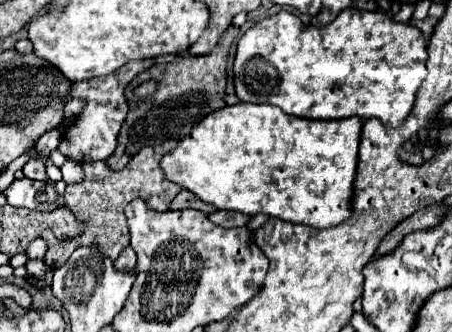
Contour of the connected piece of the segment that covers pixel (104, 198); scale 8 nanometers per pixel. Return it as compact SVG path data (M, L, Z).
M167 141L163 145L157 147L143 147L125 169L121 171L111 171L107 167L105 161L97 161L97 163L83 163L83 181L75 183L75 185L67 185L65 187L65 207L69 207L77 219L87 221L87 229L85 235L77 237L68 243L60 243L51 230L47 229L40 235L47 242L48 251L45 255L45 263L51 269L61 267L69 255L77 249L77 247L87 247L93 245L97 247L103 255L107 255L109 259L117 259L119 253L129 245L129 229L127 229L127 221L125 221L125 207L127 203L131 203L133 199L145 199L147 207L151 207L153 211L167 211L167 205L171 203L171 199L181 191L181 187L177 187L175 183L169 183L159 167L159 161L165 153L169 153L177 143L175 141Z

